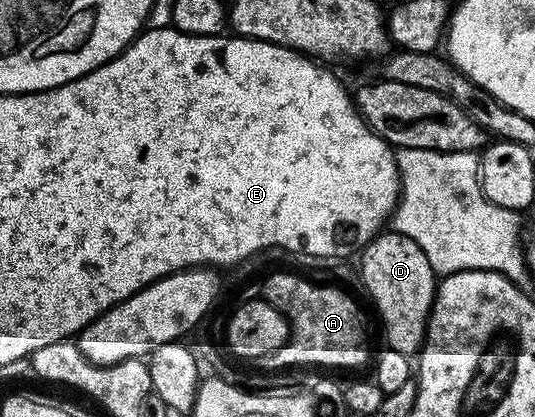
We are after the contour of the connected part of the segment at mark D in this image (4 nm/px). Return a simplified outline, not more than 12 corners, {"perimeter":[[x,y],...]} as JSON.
{"perimeter":[[390,229],[360,258],[385,342],[423,346],[436,290],[424,249]]}

